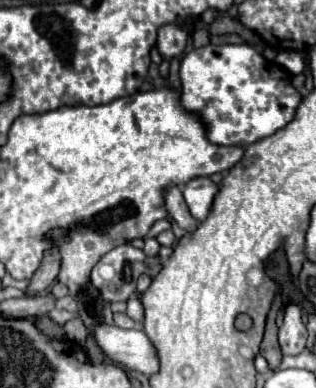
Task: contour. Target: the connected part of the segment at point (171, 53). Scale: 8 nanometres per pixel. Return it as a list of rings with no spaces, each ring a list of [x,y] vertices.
[[[167,24],[159,30],[157,50],[165,60],[173,60],[185,52],[187,46],[187,30],[179,24]]]

